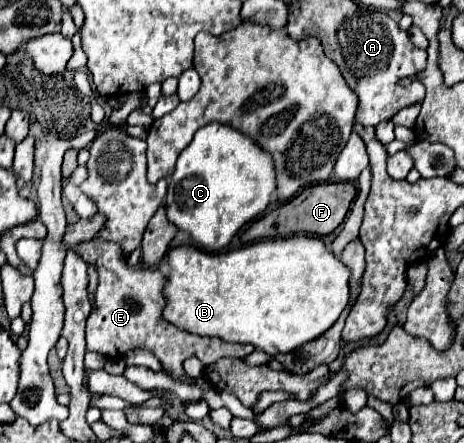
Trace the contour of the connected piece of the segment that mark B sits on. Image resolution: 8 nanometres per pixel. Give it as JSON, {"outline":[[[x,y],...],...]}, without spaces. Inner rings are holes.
{"outline":[[[313,235],[263,239],[225,253],[205,253],[193,245],[179,245],[169,251],[167,261],[171,267],[163,287],[163,319],[167,323],[191,335],[219,337],[227,343],[249,343],[269,355],[289,353],[325,333],[349,301],[349,269]]]}

